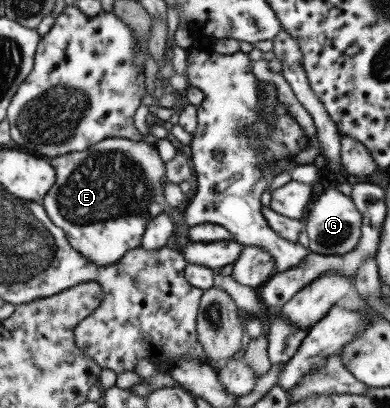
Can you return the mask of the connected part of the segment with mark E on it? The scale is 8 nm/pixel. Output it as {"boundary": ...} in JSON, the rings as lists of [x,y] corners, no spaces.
{"boundary":[[[105,138],[81,152],[50,158],[49,164],[53,166],[54,184],[39,203],[49,220],[63,230],[69,246],[95,266],[113,264],[128,250],[137,248],[145,225],[166,208],[162,190],[165,164],[159,158],[156,147],[144,141]]]}

